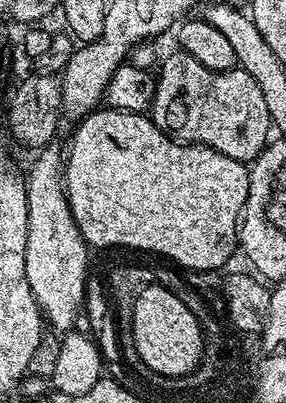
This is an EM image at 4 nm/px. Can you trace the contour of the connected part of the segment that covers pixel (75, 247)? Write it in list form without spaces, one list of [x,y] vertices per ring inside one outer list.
[[[45,147],[35,154],[36,157],[26,169],[26,203],[28,204],[28,226],[26,227],[26,279],[30,279],[30,291],[38,303],[41,314],[57,334],[63,335],[73,328],[76,316],[80,317],[84,304],[84,289],[90,276],[88,253],[90,247],[82,239],[74,223],[74,215],[68,206],[68,190],[64,187],[64,167],[66,157],[56,147]]]

